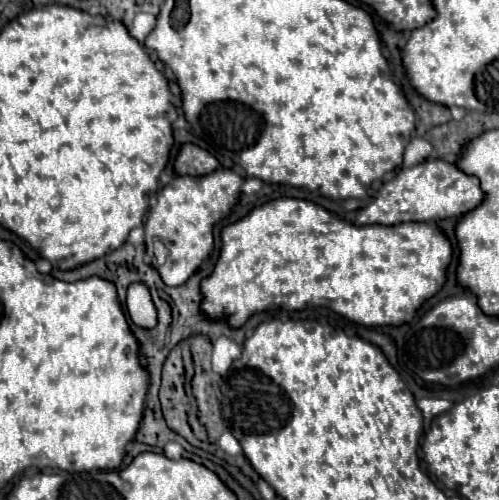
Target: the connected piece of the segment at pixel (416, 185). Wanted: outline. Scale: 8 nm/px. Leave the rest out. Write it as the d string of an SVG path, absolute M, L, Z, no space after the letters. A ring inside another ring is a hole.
M427 160L411 168L401 168L399 174L393 180L385 182L371 200L373 202L357 210L357 216L353 220L355 226L395 226L403 222L435 222L463 216L483 200L483 192L479 188L479 180L475 176L463 174L461 170L457 170L455 164L443 160Z

